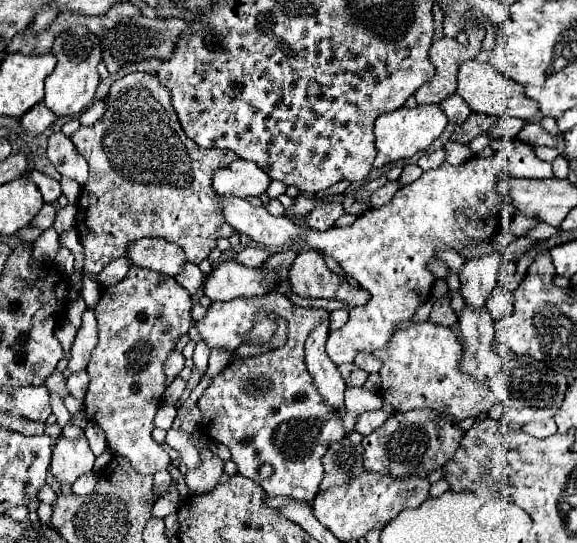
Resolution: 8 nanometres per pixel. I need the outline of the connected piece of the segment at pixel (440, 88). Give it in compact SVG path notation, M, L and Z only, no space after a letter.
M441 38L431 44L429 60L435 66L435 76L423 84L417 92L417 104L439 104L457 90L459 64L473 60L481 52L481 38L469 38L467 44L459 44L455 38Z

